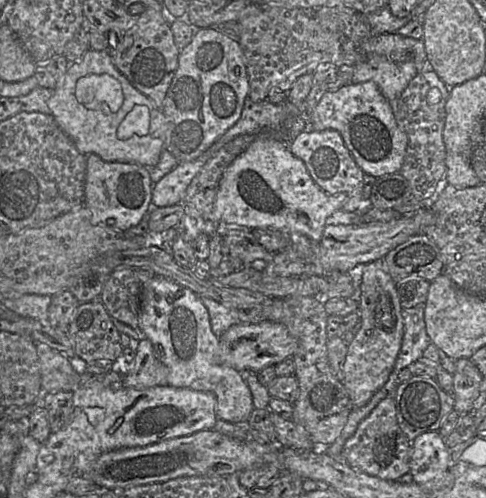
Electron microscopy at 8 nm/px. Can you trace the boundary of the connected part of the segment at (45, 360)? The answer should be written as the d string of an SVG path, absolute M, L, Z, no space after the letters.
M36 343L40 361L43 393L74 391L80 384L81 375L71 360L58 350L43 343Z

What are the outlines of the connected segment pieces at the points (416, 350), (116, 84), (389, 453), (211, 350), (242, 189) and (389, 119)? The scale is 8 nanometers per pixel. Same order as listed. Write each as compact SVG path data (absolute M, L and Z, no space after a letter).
M425 303L412 308L402 308L404 333L401 348L387 382L372 396L365 406L353 408L350 412L355 420L366 415L383 398L392 386L399 372L412 362L420 359L431 343L424 320Z
M89 49L81 59L71 62L62 86L48 100L55 122L83 155L94 154L107 162L135 163L146 168L155 166L164 149L167 119L145 95L140 93L116 68L109 51Z
M386 397L359 423L355 433L346 440L341 456L355 470L380 479L396 481L410 472L412 451L412 441L406 437L397 423L395 400Z
M154 275L142 284L140 331L149 339L157 359L168 369L167 385L211 392L216 397L216 416L230 422L246 422L254 410L251 391L241 373L219 363L219 337L211 329L209 313L192 290Z
M258 137L224 170L208 220L217 225L237 225L248 229L268 227L284 233L298 232L319 242L327 219L336 211L342 210L346 199L345 193L330 195L319 187L311 178L304 162L285 143L274 137Z
M373 81L347 84L337 91L326 92L311 116L311 130L338 131L356 163L364 173L381 177L399 173L407 148L407 135L399 127L389 101Z

